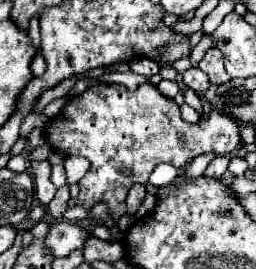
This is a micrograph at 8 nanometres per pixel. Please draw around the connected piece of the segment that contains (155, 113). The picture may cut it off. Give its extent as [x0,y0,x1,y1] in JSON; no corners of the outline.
[46,84,240,218]

